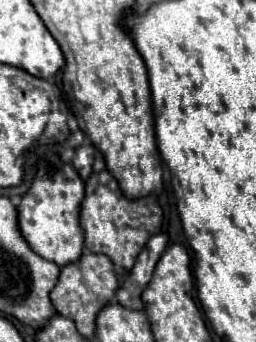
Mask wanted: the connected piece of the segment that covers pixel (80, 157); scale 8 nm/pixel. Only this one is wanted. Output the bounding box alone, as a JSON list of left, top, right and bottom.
[73,145,95,181]

